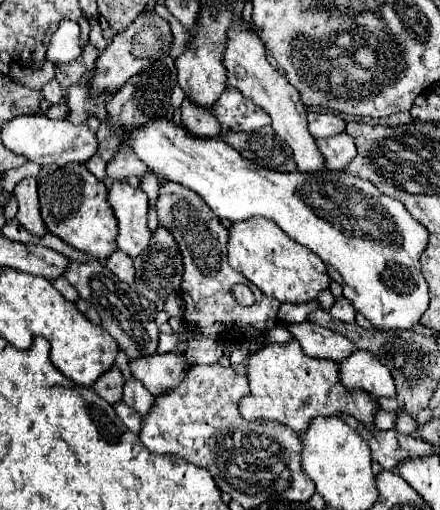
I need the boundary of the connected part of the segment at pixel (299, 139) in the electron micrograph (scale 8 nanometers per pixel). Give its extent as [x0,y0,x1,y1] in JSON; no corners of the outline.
[224,17,326,173]

